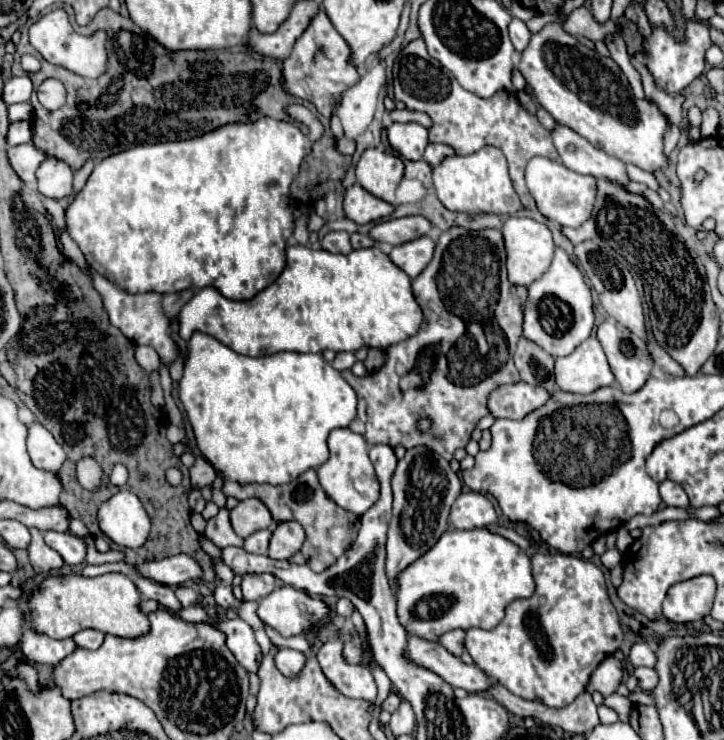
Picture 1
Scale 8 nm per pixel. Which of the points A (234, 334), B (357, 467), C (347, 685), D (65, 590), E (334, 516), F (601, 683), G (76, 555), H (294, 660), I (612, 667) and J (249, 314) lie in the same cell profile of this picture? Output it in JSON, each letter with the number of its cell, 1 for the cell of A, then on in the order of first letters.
{"A":1,"B":2,"C":3,"D":4,"E":5,"F":6,"G":7,"H":8,"I":6,"J":1}

